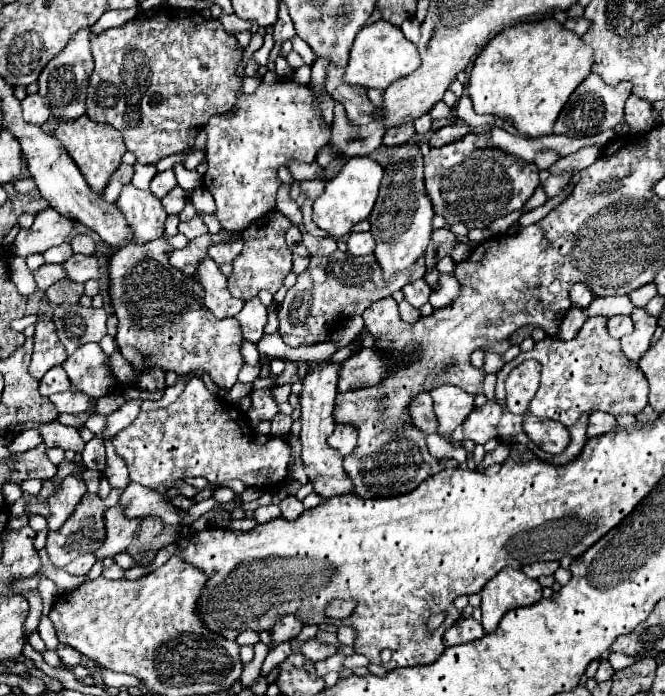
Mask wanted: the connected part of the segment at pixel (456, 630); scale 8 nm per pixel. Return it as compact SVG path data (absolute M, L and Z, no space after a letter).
M469 617L469 619L455 623L451 629L447 629L445 635L443 635L443 643L445 643L445 647L453 647L453 645L475 641L483 635L485 635L485 631L483 631L481 623L475 621L473 617Z

